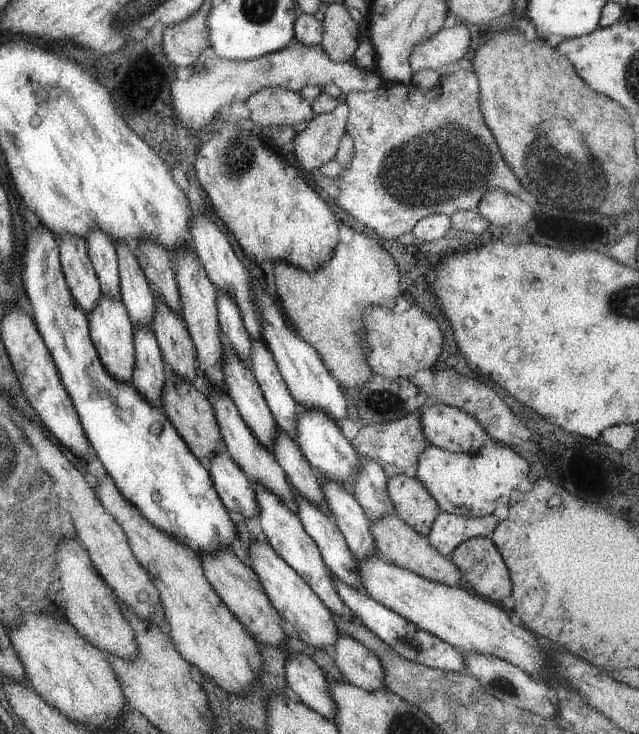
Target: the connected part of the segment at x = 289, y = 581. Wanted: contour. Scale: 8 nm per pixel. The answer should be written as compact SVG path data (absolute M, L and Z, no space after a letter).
M256 541L249 549L251 569L258 576L258 582L270 605L278 612L281 619L293 625L297 636L305 644L316 649L331 647L340 635L333 622L332 612L317 598L309 585L273 550L269 544Z

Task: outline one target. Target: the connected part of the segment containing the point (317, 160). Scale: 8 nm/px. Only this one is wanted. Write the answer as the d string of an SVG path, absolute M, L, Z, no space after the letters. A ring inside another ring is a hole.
M338 102L333 107L333 110L309 119L303 130L297 131L293 135L293 154L305 172L315 173L322 164L334 158L339 139L346 132L345 121L347 120L347 115L347 103Z

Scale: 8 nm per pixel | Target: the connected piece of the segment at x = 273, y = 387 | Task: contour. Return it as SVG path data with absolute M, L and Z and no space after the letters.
M250 340L249 366L276 426L293 440L298 404L290 395L272 354L263 344Z

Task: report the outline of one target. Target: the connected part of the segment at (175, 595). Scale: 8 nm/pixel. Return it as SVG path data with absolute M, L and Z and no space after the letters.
M111 477L99 478L93 489L103 508L114 518L114 521L122 528L128 540L132 555L137 564L149 575L150 581L156 588L160 605L164 612L164 628L174 647L191 666L196 666L205 676L213 679L213 682L236 695L246 695L252 687L254 680L260 673L262 658L252 636L242 627L242 624L229 612L223 601L216 595L209 582L206 581L202 564L198 554L191 552L181 543L176 543L171 537L159 532L147 522L139 511L121 496Z

